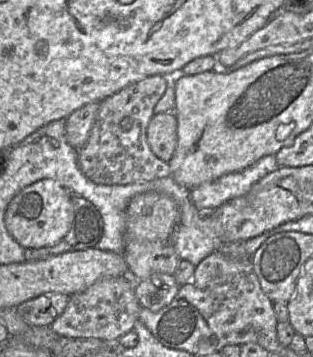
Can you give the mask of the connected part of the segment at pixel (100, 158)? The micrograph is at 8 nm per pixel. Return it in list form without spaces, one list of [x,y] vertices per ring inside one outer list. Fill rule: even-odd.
[[[162,75],[149,76],[101,101],[89,139],[82,149],[77,150],[78,164],[86,177],[97,184],[127,185],[171,176],[169,164],[156,157],[147,142],[147,127],[169,80]],[[124,118],[131,121],[129,130],[120,126]]]

